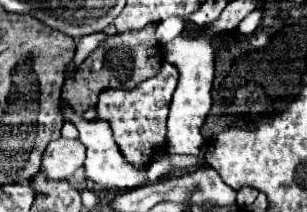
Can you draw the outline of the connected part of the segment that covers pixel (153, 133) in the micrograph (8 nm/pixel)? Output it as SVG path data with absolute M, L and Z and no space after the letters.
M163 62L157 76L145 80L133 90L111 90L107 94L101 94L99 98L97 118L111 122L113 136L119 150L129 162L133 162L139 168L147 166L149 160L155 156L151 150L153 144L165 144L167 112L169 112L169 104L171 104L171 96L177 86L177 80L179 80L179 72L175 72L175 66Z

